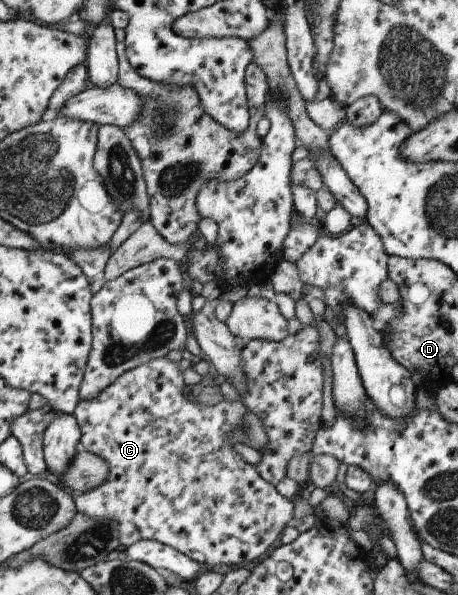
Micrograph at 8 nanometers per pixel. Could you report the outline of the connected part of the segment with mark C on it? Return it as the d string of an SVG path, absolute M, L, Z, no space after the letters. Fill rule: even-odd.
M166 357L156 358L156 360L148 360L146 364L132 368L124 374L120 374L110 386L106 386L98 396L90 398L90 400L78 401L72 416L77 422L80 430L79 448L88 450L96 456L100 456L106 464L108 464L108 476L104 480L104 484L100 484L94 490L88 490L81 494L73 495L73 502L75 504L75 512L80 512L88 518L114 518L118 522L118 542L121 548L124 549L134 542L142 539L152 539L156 542L161 542L168 545L174 550L184 554L186 558L190 558L198 564L204 564L204 567L212 568L217 564L224 564L224 566L238 566L244 562L252 562L260 556L266 554L266 550L272 548L274 540L280 536L284 528L292 523L292 510L294 510L291 499L284 498L275 489L275 485L264 482L254 465L244 462L242 456L238 452L234 452L234 444L244 442L244 432L242 432L242 416L249 412L247 406L244 406L239 400L228 402L222 400L214 406L204 406L198 404L195 400L186 399L182 396L182 388L184 388L184 380L182 379L182 372L178 370L177 362L170 362Z

